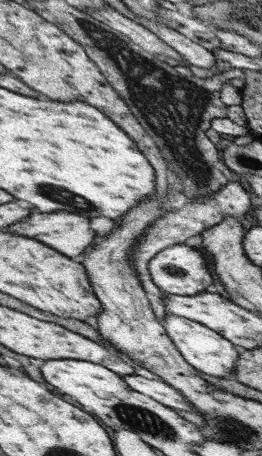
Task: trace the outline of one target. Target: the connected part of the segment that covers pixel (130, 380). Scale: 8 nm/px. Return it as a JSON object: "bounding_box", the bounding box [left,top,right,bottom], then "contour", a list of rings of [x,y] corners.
{"bounding_box":[121,374,195,412],"contour":[[[136,374],[123,375],[121,379],[128,384],[132,390],[136,390],[136,392],[140,392],[140,394],[145,394],[164,406],[178,410],[186,410],[186,412],[195,412],[193,406],[185,400],[175,388],[172,388],[160,379],[151,380]]]}

